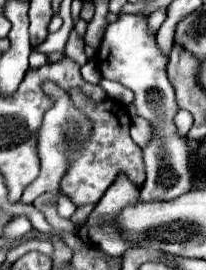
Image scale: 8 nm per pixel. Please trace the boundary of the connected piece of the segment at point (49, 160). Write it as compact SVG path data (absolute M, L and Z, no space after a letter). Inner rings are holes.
M46 81L46 83L42 85L42 89L44 89L44 93L46 93L54 103L52 103L52 107L46 111L44 121L42 121L42 125L40 125L40 129L38 129L38 137L36 137L36 155L38 155L38 159L40 159L40 173L38 173L38 177L24 189L22 199L20 199L22 203L32 203L38 195L42 195L42 193L46 193L46 191L54 191L54 189L60 187L60 181L62 181L62 177L64 177L64 173L66 173L66 167L68 167L68 151L66 151L66 147L64 147L64 143L62 143L62 139L64 139L64 127L68 125L68 119L72 119L72 121L76 121L76 123L80 125L80 135L88 135L88 133L90 133L90 129L88 129L88 119L84 117L84 113L80 113L78 109L74 109L74 105L70 103L68 95L66 95L56 83Z

